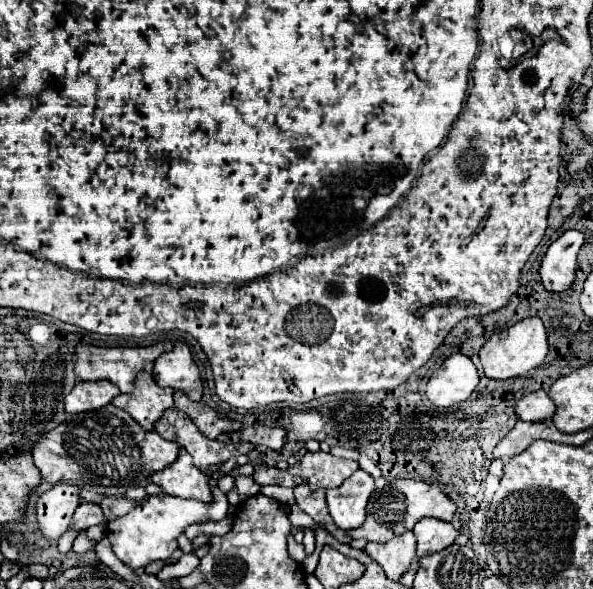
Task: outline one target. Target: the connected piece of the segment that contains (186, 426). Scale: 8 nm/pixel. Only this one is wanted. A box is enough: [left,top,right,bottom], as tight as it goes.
[155,407,239,469]

